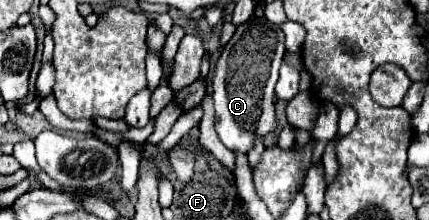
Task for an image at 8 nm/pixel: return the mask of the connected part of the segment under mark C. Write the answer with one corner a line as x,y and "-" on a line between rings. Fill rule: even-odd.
252,16
248,22
240,24
230,42
222,48
214,66
212,96
216,108
216,132
226,148
248,152
258,134
266,136
274,130
272,100
284,50
284,32
264,16

